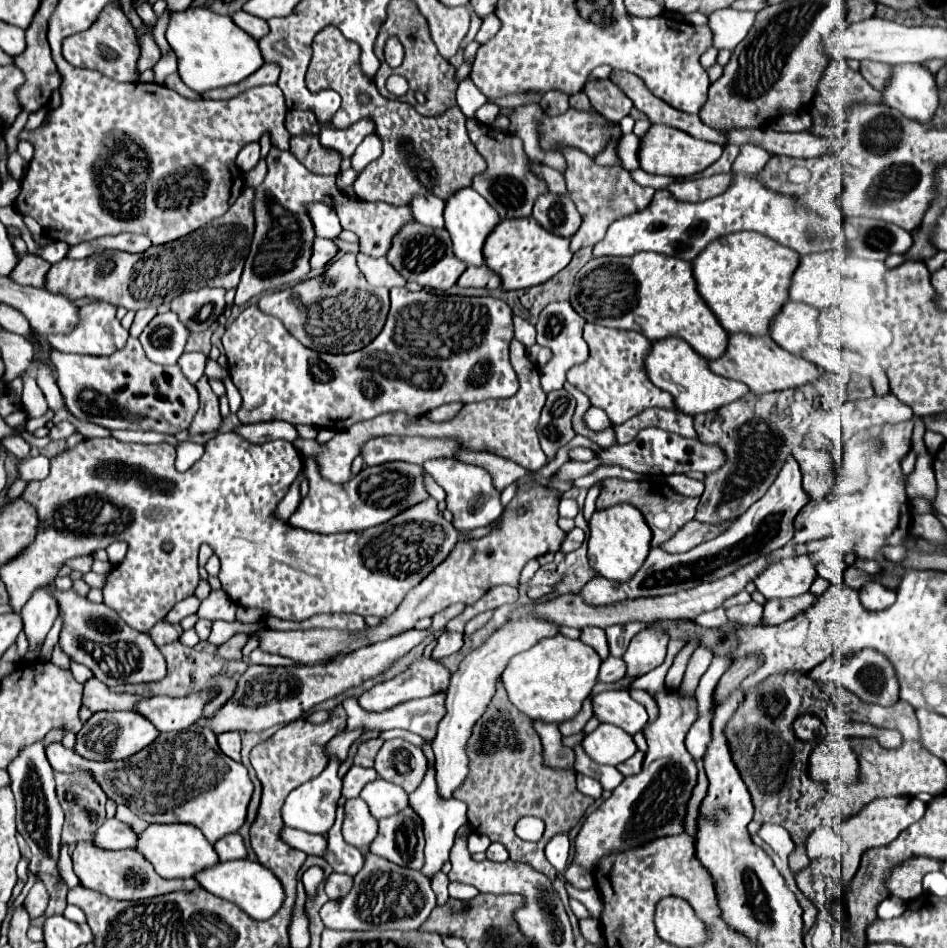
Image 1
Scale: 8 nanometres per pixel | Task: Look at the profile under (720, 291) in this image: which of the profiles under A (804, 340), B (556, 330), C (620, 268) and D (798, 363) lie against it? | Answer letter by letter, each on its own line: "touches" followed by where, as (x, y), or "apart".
A: touches (774, 314)
B: apart
C: touches (704, 300)
D: touches (747, 333)

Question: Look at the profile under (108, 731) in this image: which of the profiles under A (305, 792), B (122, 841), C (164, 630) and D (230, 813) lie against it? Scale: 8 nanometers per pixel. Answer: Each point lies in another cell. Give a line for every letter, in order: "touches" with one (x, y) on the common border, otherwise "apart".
A: apart
B: apart
C: apart
D: touches (113, 759)

